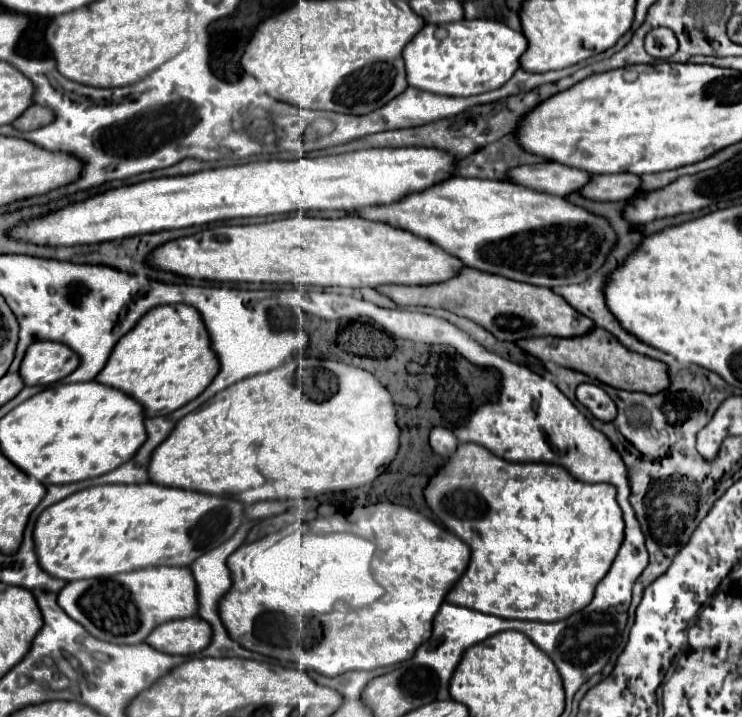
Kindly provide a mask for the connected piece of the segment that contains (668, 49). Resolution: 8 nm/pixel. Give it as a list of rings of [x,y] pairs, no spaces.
[[[656,28],[646,34],[644,48],[652,58],[666,60],[678,50],[678,38],[668,28]]]

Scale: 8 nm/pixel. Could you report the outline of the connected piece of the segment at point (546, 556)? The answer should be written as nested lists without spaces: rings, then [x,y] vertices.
[[[460,444],[432,476],[424,498],[436,518],[470,546],[468,568],[446,602],[500,618],[558,622],[582,610],[594,598],[594,588],[608,572],[624,538],[622,510],[612,484],[580,482],[558,464],[506,462],[480,444]]]

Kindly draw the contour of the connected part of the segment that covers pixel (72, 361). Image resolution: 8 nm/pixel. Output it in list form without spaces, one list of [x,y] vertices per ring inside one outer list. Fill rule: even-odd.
[[[34,342],[28,346],[20,364],[20,376],[26,386],[48,386],[78,366],[78,356],[64,344],[56,342]]]

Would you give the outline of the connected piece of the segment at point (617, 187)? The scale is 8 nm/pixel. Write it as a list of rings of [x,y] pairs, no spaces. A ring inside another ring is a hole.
[[[596,174],[578,190],[578,194],[594,202],[616,202],[628,200],[638,188],[640,178],[634,174]]]

